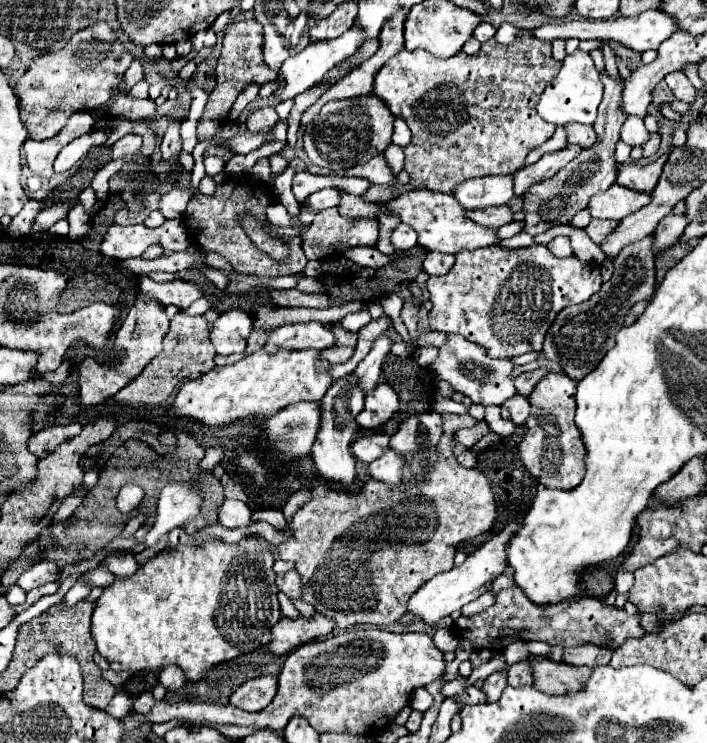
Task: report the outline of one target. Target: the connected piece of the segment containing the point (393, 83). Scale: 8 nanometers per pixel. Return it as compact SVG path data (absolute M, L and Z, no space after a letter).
M524 37L512 47L504 47L492 38L482 43L476 55L460 51L446 61L422 49L402 49L402 53L398 53L394 61L388 61L378 71L378 77L374 77L374 93L388 105L390 113L402 117L412 131L412 141L404 147L404 169L410 173L410 185L454 193L454 189L468 179L510 175L514 169L524 167L528 153L546 143L556 131L556 125L546 123L536 113L536 105L542 89L558 75L560 67L562 61L552 57L551 44L534 41L532 37Z

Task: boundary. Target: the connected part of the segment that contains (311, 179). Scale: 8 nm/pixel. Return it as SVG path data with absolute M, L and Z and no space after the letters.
M302 171L302 173L296 173L292 191L294 191L294 197L300 203L304 203L312 193L316 193L324 187L342 187L344 189L344 177L340 177L340 175L312 175L308 171Z

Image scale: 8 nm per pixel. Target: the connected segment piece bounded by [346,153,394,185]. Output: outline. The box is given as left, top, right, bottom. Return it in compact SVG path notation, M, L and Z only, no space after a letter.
M384 153L372 157L368 163L350 167L346 171L346 175L350 175L350 177L364 177L370 183L378 183L378 185L388 185L390 181L394 181L394 173L392 173L392 169L386 163Z

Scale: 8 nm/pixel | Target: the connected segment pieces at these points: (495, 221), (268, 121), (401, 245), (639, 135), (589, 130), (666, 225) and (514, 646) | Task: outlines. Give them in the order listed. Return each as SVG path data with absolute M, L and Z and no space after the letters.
M502 205L498 209L482 209L482 213L470 211L470 217L482 225L494 225L496 229L512 221L512 209L508 205Z
M262 107L246 119L246 127L250 131L268 131L276 121L278 121L278 113L274 111L274 107Z
M400 223L392 233L392 245L396 249L412 249L416 245L416 231L410 225Z
M628 115L624 125L622 125L622 133L620 133L622 141L630 147L634 145L644 145L648 141L648 129L644 125L644 119L642 117L632 117Z
M572 123L566 125L568 131L568 143L580 145L580 147L594 147L598 145L598 135L592 125L582 125L582 123Z
M666 215L666 217L658 223L658 229L654 231L654 235L656 235L656 241L654 241L654 245L652 245L654 253L660 253L660 251L672 247L672 245L678 241L678 237L682 235L682 231L686 229L686 225L688 225L688 219L686 219L686 217Z
M516 641L508 645L503 652L506 665L513 665L521 659L527 658L530 655L527 644L526 641Z

